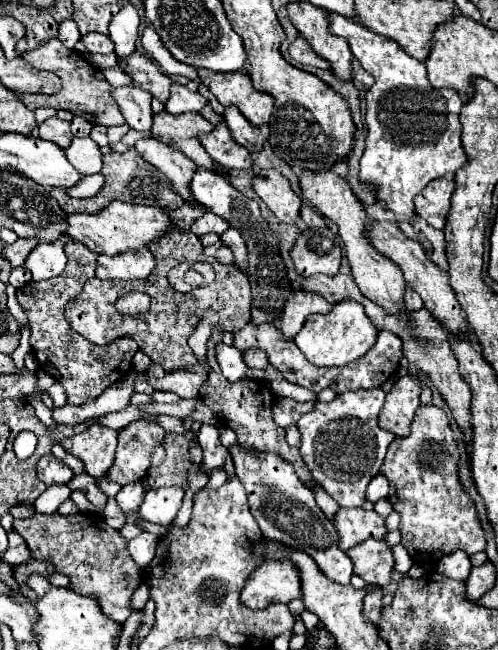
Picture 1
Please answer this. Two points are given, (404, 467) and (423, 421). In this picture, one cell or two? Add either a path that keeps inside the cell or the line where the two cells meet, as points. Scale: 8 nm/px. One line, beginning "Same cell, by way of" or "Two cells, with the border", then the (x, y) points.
Same cell, by way of (413, 445)

